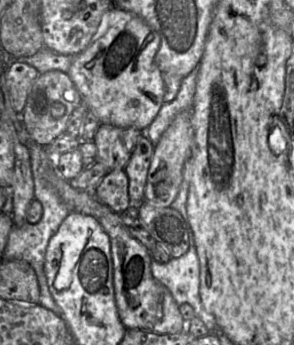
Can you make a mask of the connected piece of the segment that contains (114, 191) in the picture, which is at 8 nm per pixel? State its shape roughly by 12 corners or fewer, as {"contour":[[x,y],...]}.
{"contour":[[109,170],[91,192],[117,214],[129,207],[128,176]]}

